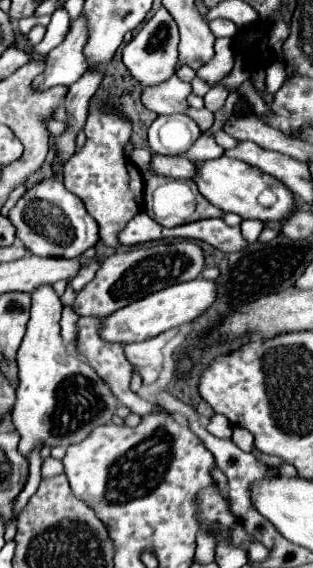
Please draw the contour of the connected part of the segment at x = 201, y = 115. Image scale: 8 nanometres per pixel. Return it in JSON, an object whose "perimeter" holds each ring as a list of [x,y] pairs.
{"perimeter":[[[189,108],[189,112],[187,112],[187,116],[191,116],[195,122],[197,122],[197,126],[201,128],[201,130],[207,130],[211,124],[213,124],[213,114],[209,112],[209,110],[195,110],[195,108]]]}

